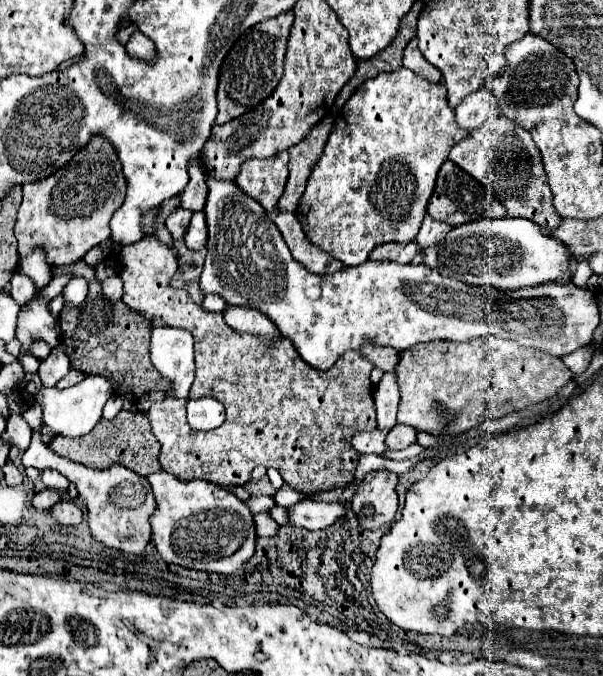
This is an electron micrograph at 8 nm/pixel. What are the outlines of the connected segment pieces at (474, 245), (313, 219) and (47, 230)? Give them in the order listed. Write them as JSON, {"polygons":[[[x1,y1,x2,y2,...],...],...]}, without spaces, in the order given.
{"polygons":[[[499,217,499,219,479,219,459,227,453,227,447,239,431,249,423,251,423,263,433,267,445,277,463,281,467,285,487,285,499,291,517,291,523,287,539,287,545,283,557,283,565,277,563,283,571,281,571,257,563,243,557,243,547,231,539,229,533,221,521,217]],[[401,67,397,71,391,71,391,73,381,73,373,79,367,79,355,93,353,97,345,103,345,107,341,109,337,121,335,121,335,127,329,135,329,141,325,145,325,151,323,151,323,157,321,161,315,165,309,181,307,181,307,189,299,201,299,207,297,207,297,219,307,235,307,239,321,247,323,251,331,253,333,259,345,263,347,267,351,265,361,265,363,261,369,259,369,253,377,247,377,245,383,245,383,243,389,243,389,241,395,241,395,243,409,243,417,237,419,233,419,227,421,227,421,221,425,217,425,207,427,207,427,201,429,201,429,195,433,193,433,187,435,187,435,177,441,169,441,165,447,161,447,155,451,151,451,147,461,141,463,137,467,137,467,131,465,129,459,129,455,119,453,119,453,109,447,105,447,91,443,87,443,83,429,83,425,79,421,79,419,75,411,73,409,69]],[[93,137,65,167,47,179,23,185,23,203,17,213,15,237,19,255,41,249,51,267,79,261,87,251,109,239,113,211,125,199,125,177,113,145,103,137]]]}

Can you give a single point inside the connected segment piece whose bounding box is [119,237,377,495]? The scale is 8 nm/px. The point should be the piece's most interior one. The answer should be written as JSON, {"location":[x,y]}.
{"location":[302,429]}

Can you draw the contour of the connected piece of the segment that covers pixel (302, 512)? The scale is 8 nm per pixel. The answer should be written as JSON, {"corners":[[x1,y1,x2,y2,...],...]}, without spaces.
{"corners":[[307,497,287,509,289,523,293,527,303,527,303,529,311,529,311,531,329,527,345,513,347,513,347,509,341,503,323,503,323,501,311,499,311,497]]}

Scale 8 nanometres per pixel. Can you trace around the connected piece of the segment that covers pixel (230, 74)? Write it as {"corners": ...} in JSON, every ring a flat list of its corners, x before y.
{"corners":[[289,11,279,17,253,25,249,31,245,31,235,41,229,55,221,63,221,75,219,75,219,87,217,87,217,105,219,105,217,123,219,125,251,111,275,91,283,75,283,63,285,63,291,23,293,23,293,13]]}

